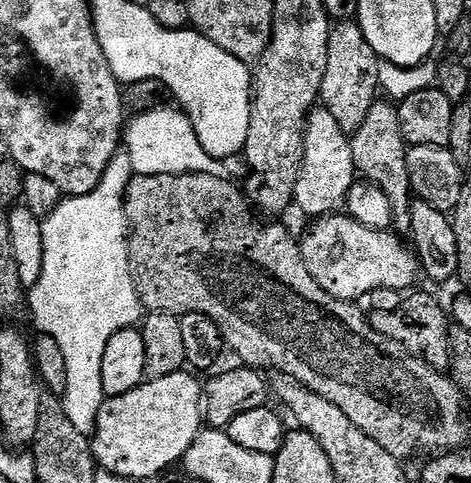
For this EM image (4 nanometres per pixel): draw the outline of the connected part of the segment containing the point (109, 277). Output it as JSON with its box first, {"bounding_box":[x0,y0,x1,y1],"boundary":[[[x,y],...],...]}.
{"bounding_box":[26,151,142,437],"boundary":[[[127,151],[117,152],[106,166],[106,175],[100,185],[85,196],[69,196],[61,199],[59,206],[42,220],[42,278],[26,296],[27,307],[32,307],[39,331],[54,338],[62,346],[66,358],[66,390],[62,403],[66,418],[82,434],[91,437],[96,429],[98,410],[102,410],[106,399],[102,390],[102,354],[106,354],[106,342],[122,330],[139,325],[142,320],[142,305],[128,261],[128,223],[124,214],[124,193],[133,178],[132,163]]]}

